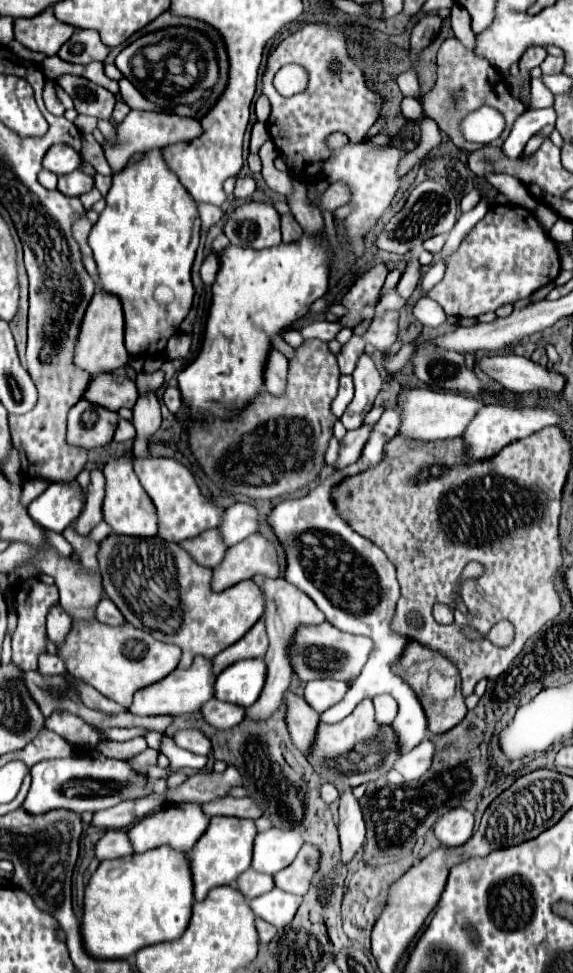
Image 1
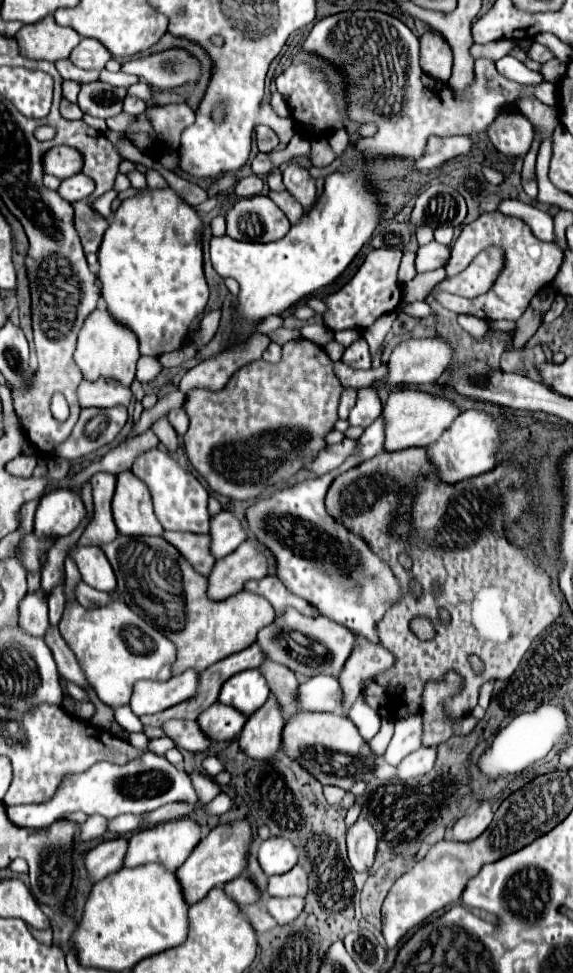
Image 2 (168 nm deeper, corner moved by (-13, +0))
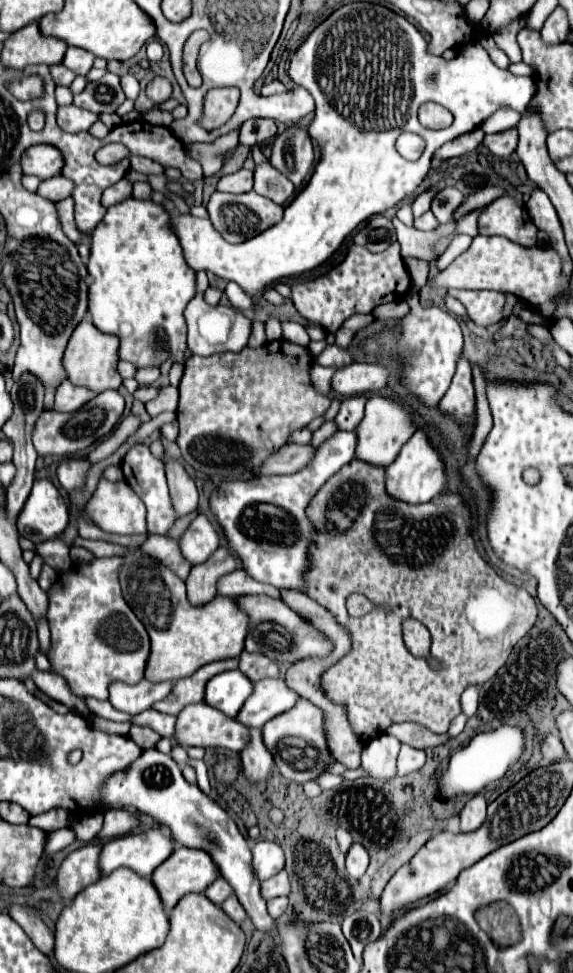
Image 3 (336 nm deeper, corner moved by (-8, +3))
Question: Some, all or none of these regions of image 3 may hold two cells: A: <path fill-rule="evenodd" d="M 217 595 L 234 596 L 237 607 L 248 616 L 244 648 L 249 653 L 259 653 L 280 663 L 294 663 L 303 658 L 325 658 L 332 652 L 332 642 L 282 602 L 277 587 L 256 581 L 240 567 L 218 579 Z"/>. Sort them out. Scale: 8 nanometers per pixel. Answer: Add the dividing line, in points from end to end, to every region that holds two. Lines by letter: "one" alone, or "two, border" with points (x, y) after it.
A: two, border (235, 598), (239, 594), (267, 594), (278, 598)

